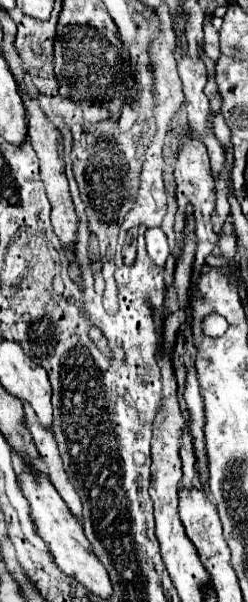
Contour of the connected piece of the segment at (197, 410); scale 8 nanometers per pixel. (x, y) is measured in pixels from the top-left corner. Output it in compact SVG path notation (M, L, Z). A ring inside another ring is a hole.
M194 367L188 371L186 377L186 393L184 399L188 403L188 411L190 411L190 433L194 437L194 447L196 447L196 455L198 459L198 475L202 477L202 481L206 483L208 479L208 465L206 465L206 453L204 453L204 405L202 405L202 397L200 397L200 387L196 381L196 373Z

